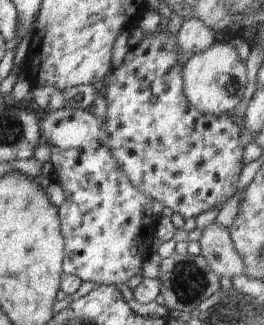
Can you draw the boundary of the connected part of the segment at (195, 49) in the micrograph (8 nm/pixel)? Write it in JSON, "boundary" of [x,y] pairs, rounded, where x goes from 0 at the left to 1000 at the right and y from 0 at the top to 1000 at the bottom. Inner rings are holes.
{"boundary":[[[742,52],[697,58],[670,98],[678,145],[705,175],[780,154],[811,126],[807,98]]]}

